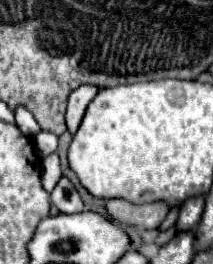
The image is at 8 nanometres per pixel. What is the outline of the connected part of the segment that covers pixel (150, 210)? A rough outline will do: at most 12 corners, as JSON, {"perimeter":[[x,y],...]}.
{"perimeter":[[106,203],[116,223],[158,229],[168,213],[164,203]]}

